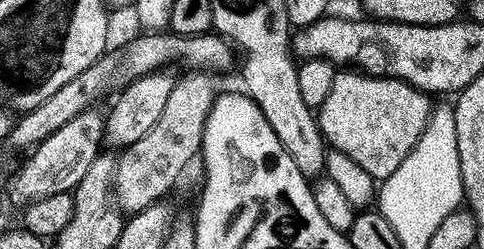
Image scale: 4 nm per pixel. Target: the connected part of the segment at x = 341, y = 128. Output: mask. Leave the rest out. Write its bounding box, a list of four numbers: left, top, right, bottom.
[316,69,431,181]

